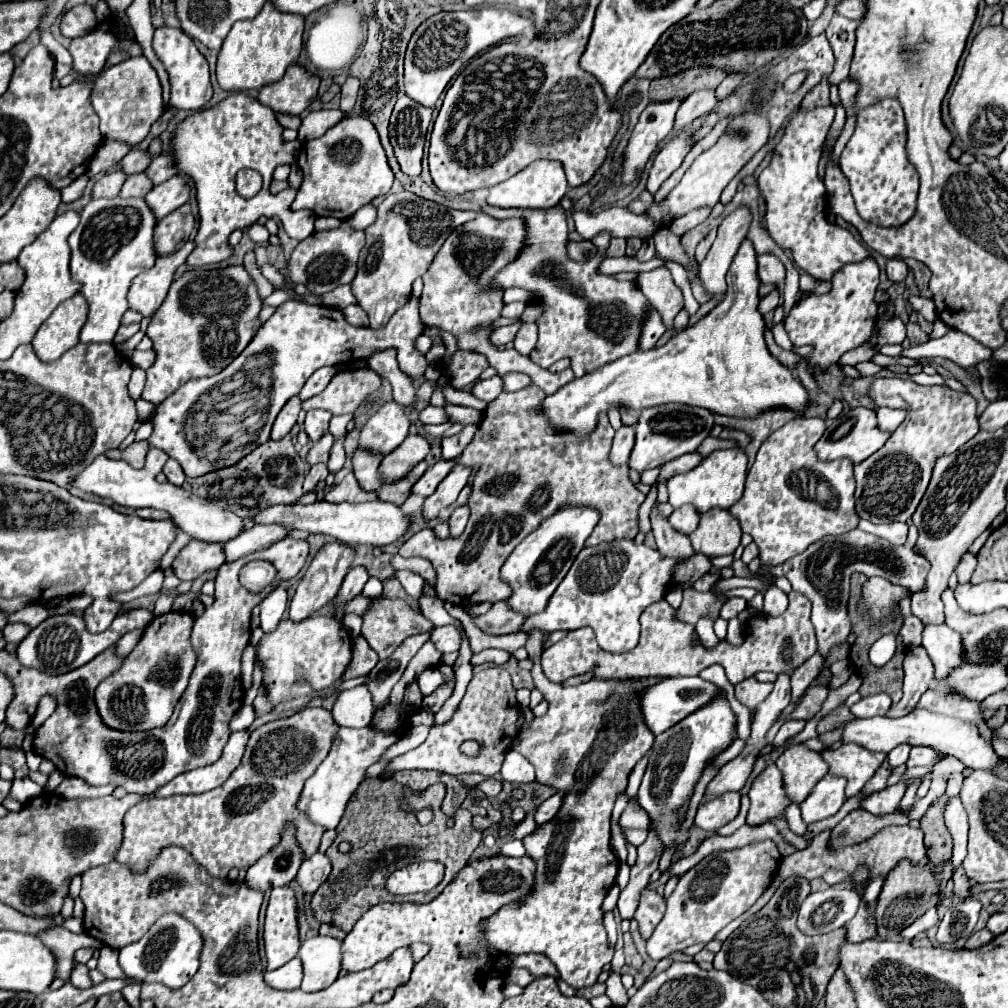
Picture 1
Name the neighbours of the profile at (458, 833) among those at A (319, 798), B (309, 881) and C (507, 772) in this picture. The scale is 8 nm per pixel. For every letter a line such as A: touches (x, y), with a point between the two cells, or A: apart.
A: touches (348, 801)
B: touches (328, 875)
C: apart

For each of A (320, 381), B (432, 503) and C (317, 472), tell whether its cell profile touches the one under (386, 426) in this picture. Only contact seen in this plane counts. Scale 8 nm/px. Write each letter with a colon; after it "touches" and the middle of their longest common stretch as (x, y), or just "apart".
A: apart
B: apart
C: apart

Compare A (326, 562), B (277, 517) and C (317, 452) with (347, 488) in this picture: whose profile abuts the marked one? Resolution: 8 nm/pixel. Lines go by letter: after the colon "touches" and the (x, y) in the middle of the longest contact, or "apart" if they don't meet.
A: apart
B: touches (348, 502)
C: apart

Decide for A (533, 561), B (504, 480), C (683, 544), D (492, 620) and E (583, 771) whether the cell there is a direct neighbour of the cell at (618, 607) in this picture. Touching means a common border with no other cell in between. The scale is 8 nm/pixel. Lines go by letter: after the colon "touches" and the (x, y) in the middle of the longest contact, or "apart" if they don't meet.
A: touches (557, 586)
B: touches (609, 540)
C: touches (667, 555)
D: touches (522, 624)
E: touches (538, 628)

